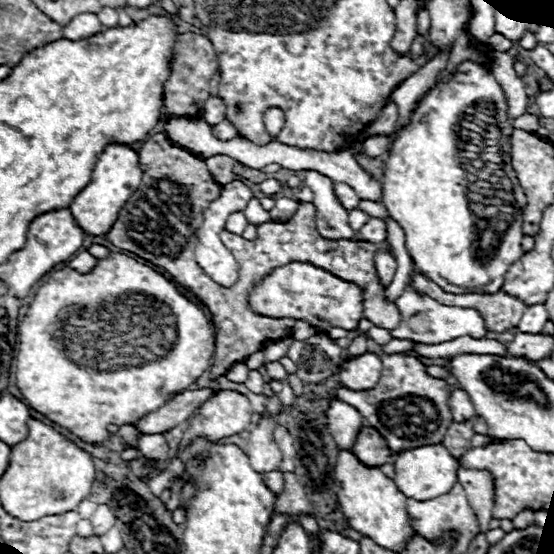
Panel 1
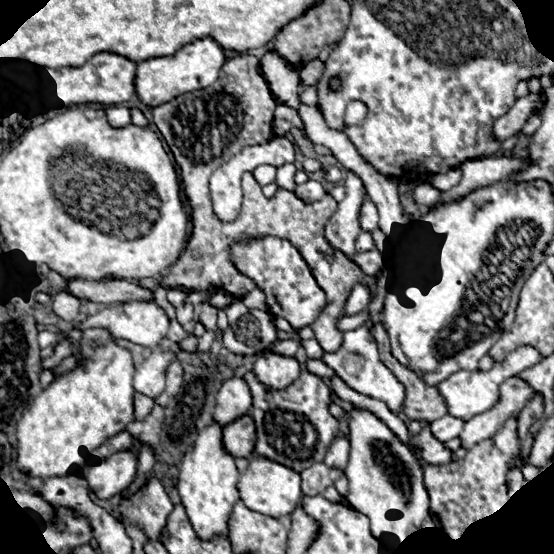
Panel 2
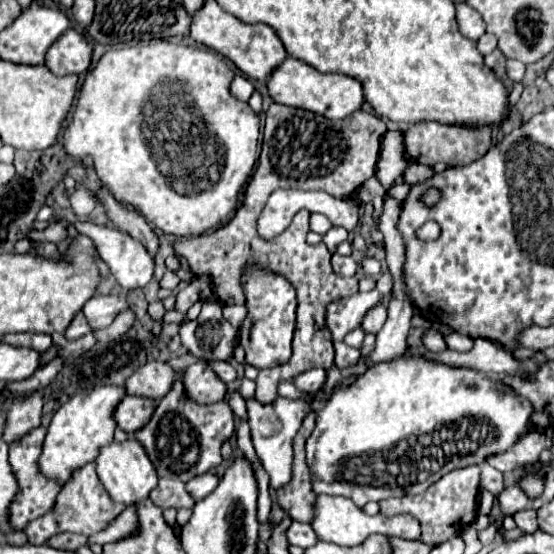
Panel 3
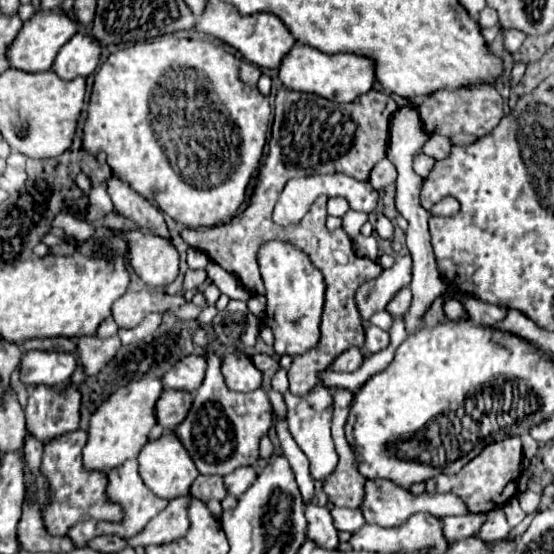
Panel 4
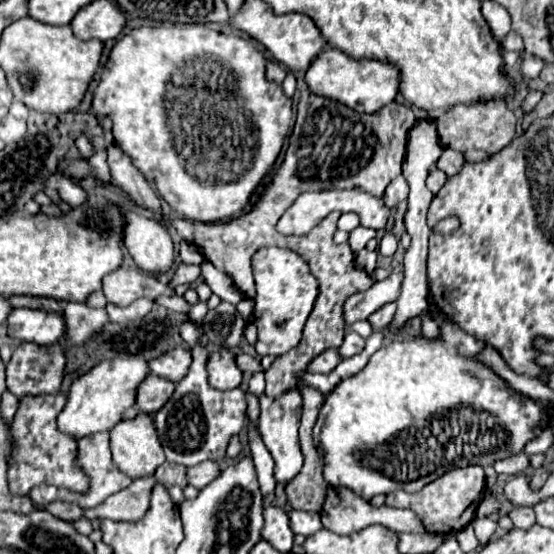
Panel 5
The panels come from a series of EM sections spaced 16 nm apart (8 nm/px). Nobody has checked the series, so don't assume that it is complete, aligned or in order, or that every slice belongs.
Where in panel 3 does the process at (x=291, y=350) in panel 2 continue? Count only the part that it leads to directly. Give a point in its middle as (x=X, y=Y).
(x=226, y=372)

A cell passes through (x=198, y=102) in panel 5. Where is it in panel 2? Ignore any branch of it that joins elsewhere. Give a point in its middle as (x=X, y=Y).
(x=123, y=216)

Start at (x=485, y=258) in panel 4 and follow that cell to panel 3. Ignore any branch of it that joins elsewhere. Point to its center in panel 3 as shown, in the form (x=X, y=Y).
(x=504, y=263)

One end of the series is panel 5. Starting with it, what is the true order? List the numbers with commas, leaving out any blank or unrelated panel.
5, 4, 1, 2, 3

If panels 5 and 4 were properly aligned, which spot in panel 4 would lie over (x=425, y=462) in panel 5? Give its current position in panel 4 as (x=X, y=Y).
(x=462, y=442)

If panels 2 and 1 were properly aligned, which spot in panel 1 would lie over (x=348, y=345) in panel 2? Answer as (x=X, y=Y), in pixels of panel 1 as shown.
(x=404, y=311)

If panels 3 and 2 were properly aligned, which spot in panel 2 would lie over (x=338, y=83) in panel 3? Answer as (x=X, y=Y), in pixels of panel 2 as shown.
(x=191, y=53)

